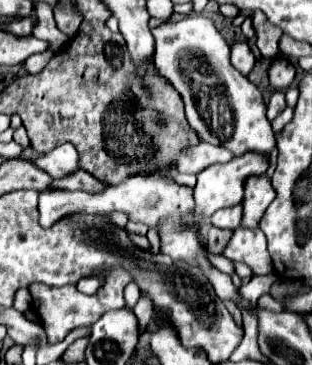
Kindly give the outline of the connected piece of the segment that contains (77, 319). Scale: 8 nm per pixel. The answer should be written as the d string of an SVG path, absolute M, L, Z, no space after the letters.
M113 267L111 271L107 271L105 285L95 295L85 295L85 293L77 291L75 285L49 287L45 283L31 283L29 293L33 297L33 307L37 309L37 315L41 317L41 323L43 323L43 327L47 331L49 343L51 345L59 343L59 341L63 341L67 337L69 331L73 331L77 327L91 327L103 313L107 313L111 309L125 307L123 289L131 281L133 281L133 275L129 271L123 271L121 267Z

